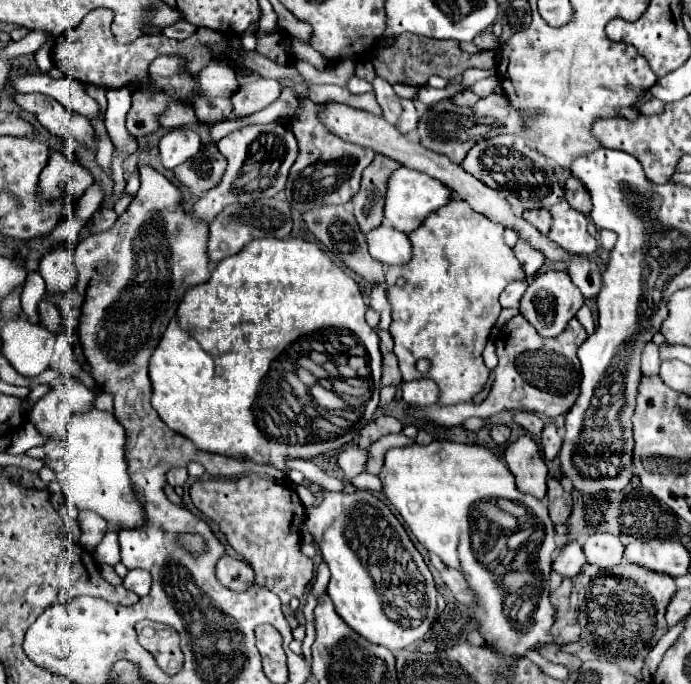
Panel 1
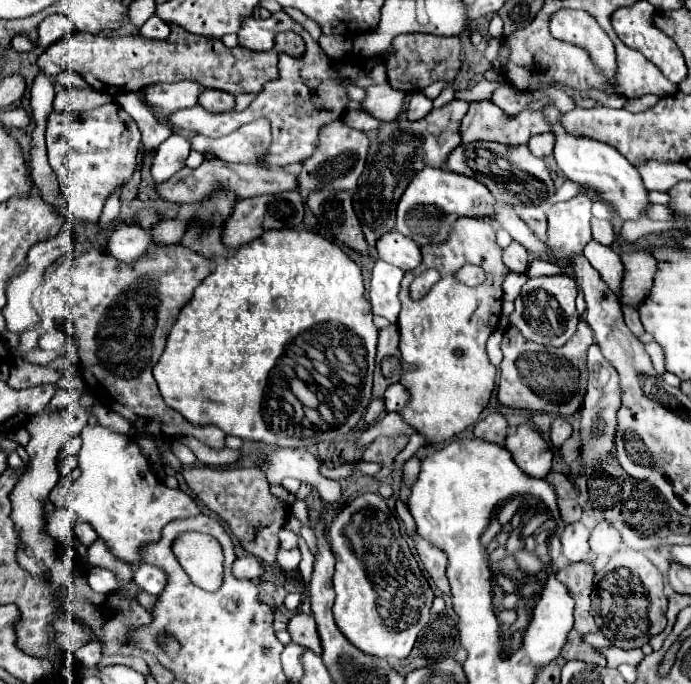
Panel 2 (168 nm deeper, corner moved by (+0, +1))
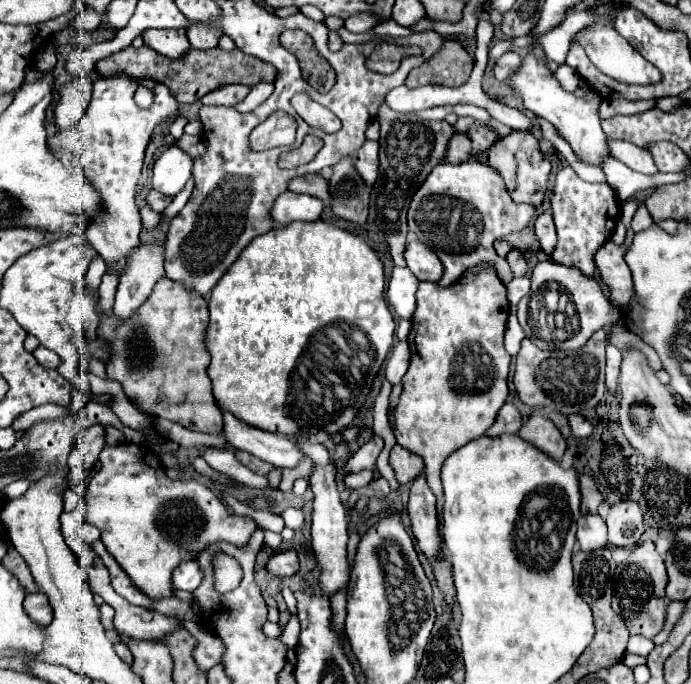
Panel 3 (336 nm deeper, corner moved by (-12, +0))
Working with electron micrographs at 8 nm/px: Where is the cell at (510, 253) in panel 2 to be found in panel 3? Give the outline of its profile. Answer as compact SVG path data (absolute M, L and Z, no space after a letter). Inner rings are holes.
M510 250L508 256L506 256L506 260L508 260L508 264L510 264L514 276L524 276L524 274L526 274L526 260L524 260L522 252Z

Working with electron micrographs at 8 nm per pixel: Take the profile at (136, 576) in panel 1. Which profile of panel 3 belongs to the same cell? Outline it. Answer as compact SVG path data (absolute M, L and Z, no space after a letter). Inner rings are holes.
M190 560L190 562L182 562L176 570L174 570L174 588L178 590L186 590L186 592L194 592L200 582L202 582L202 570L198 566L196 560Z

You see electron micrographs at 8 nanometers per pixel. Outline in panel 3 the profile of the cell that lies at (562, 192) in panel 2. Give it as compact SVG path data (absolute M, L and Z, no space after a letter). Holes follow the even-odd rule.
M474 122L466 130L466 136L470 136L474 146L472 156L462 164L438 164L428 174L424 184L416 190L416 196L412 196L412 204L408 208L408 228L442 260L446 270L438 282L440 286L452 284L466 268L484 260L496 262L498 274L506 284L512 280L512 274L508 264L496 256L494 242L508 236L510 232L526 228L532 222L536 210L528 204L516 204L506 192L500 172L478 160L482 152L500 140L500 134L486 124Z

